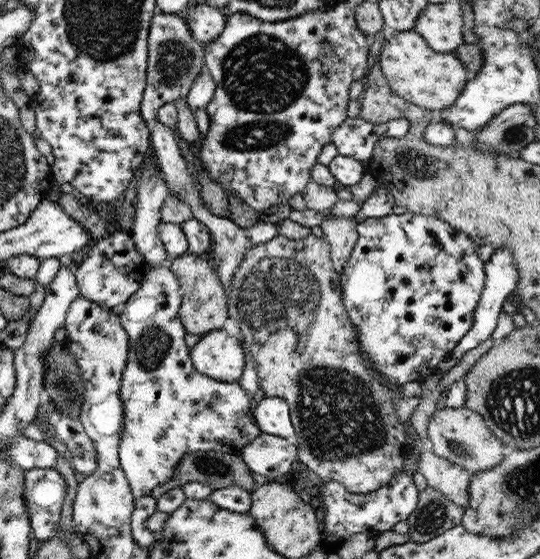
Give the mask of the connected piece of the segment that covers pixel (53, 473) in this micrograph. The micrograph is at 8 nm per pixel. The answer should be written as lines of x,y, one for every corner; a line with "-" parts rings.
36,467
24,472
24,498
38,541
56,537
66,489
63,476
55,468

